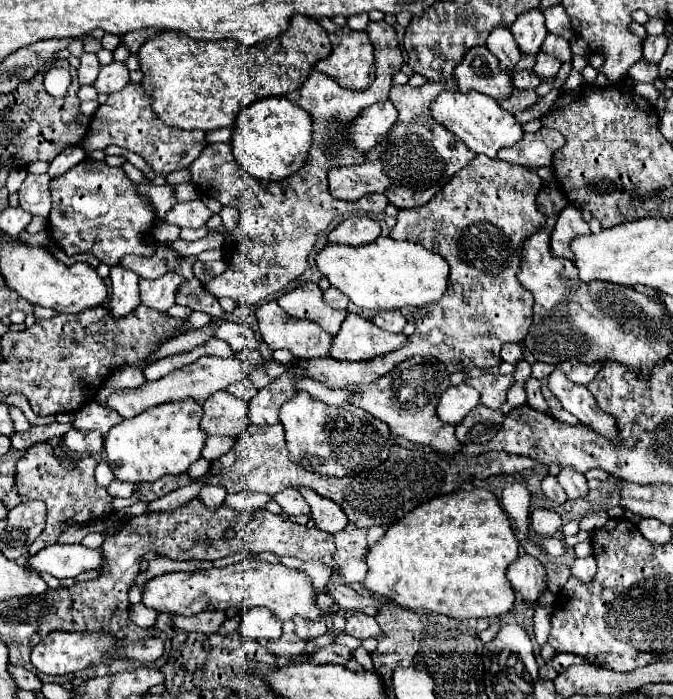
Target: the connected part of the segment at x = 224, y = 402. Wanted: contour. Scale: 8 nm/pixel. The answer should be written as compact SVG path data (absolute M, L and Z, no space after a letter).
M217 391L215 395L209 395L203 403L203 419L201 429L207 435L227 435L227 437L239 437L247 425L247 405L241 399L235 399L227 391Z

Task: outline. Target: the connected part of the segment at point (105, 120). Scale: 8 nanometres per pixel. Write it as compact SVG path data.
M127 83L121 91L111 93L107 101L95 111L87 135L81 143L87 155L91 151L105 151L107 145L119 145L127 151L133 151L141 155L155 173L169 175L173 169L189 167L199 157L207 141L205 131L183 131L167 127L163 121L157 119L151 107L151 97L143 91L141 83Z

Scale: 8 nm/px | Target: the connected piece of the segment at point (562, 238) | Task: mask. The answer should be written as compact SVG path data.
M567 205L559 217L557 217L557 225L551 233L551 253L555 257L565 257L565 259L573 259L573 253L569 249L569 243L573 237L577 235L587 235L589 231L589 223L581 219L581 211L579 207Z

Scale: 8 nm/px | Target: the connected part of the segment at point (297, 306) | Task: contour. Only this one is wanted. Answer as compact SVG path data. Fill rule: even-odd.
M305 281L297 289L281 295L277 299L281 309L289 313L293 319L309 319L317 323L321 329L325 329L329 335L335 335L339 331L347 311L335 311L331 309L321 295L321 289L317 283Z

